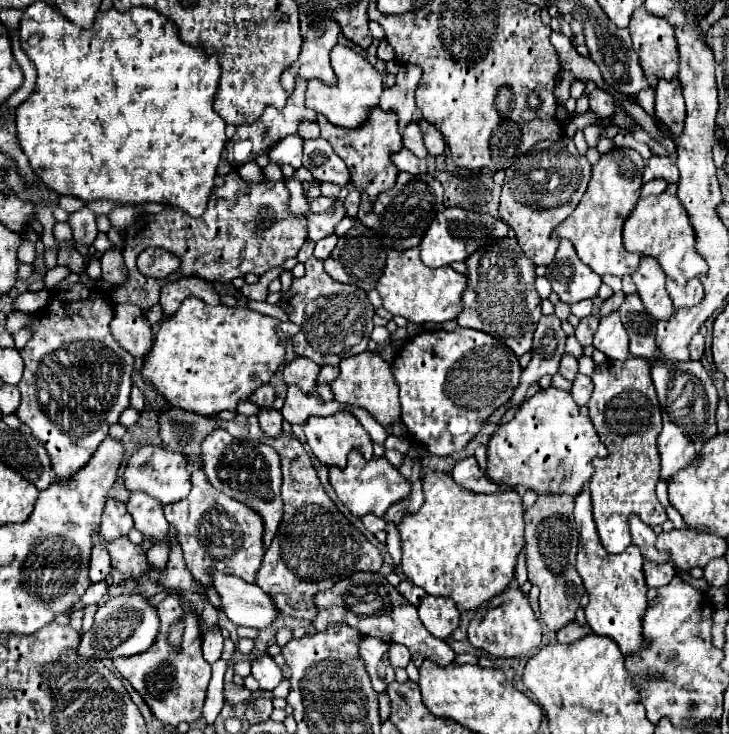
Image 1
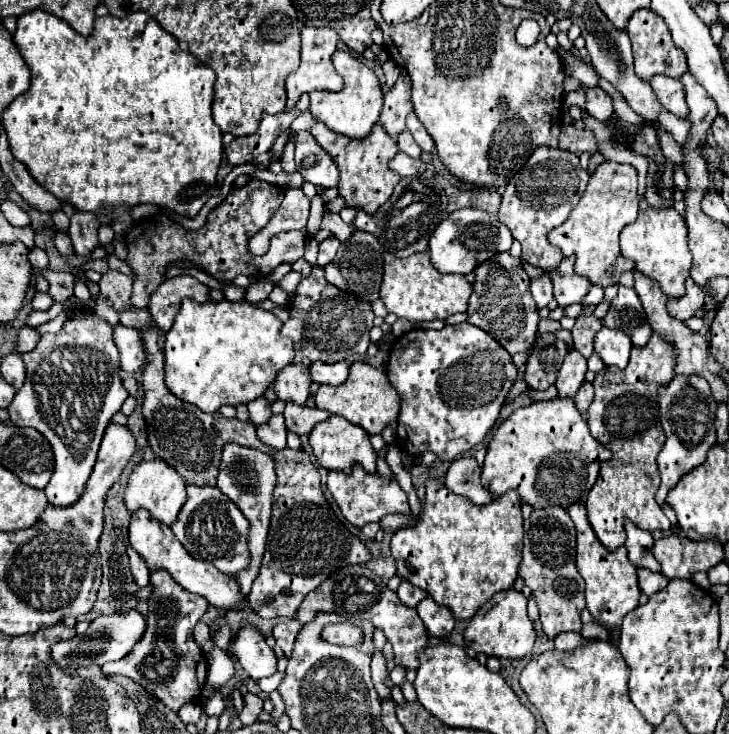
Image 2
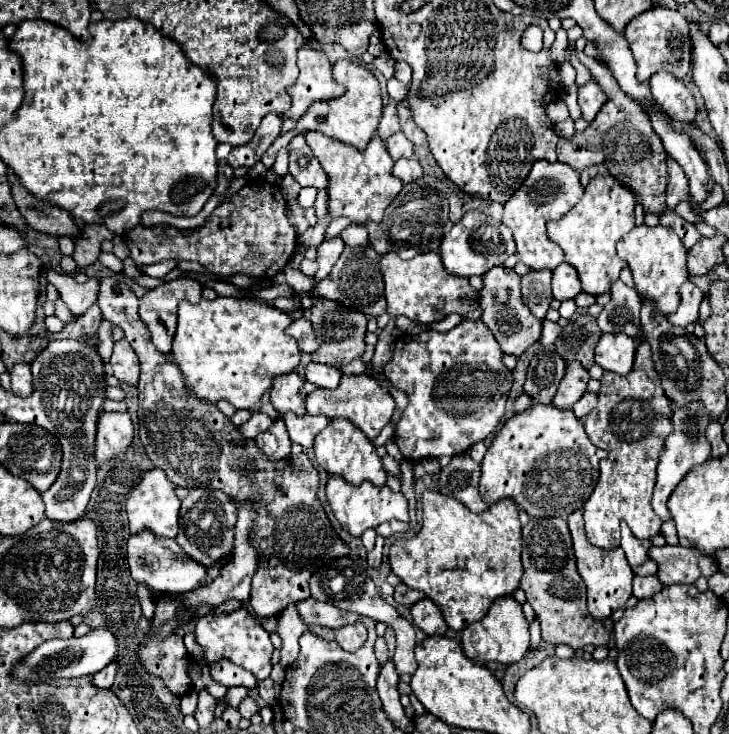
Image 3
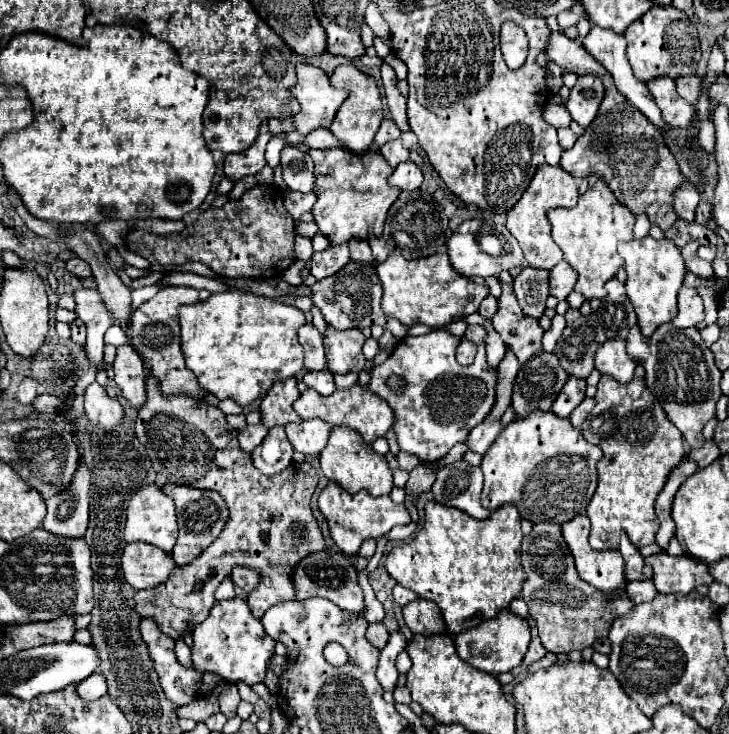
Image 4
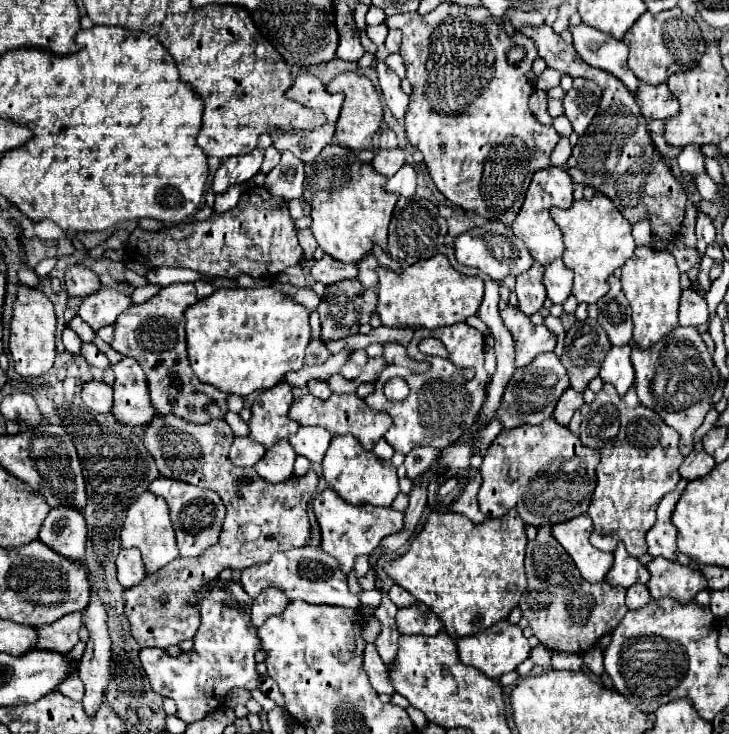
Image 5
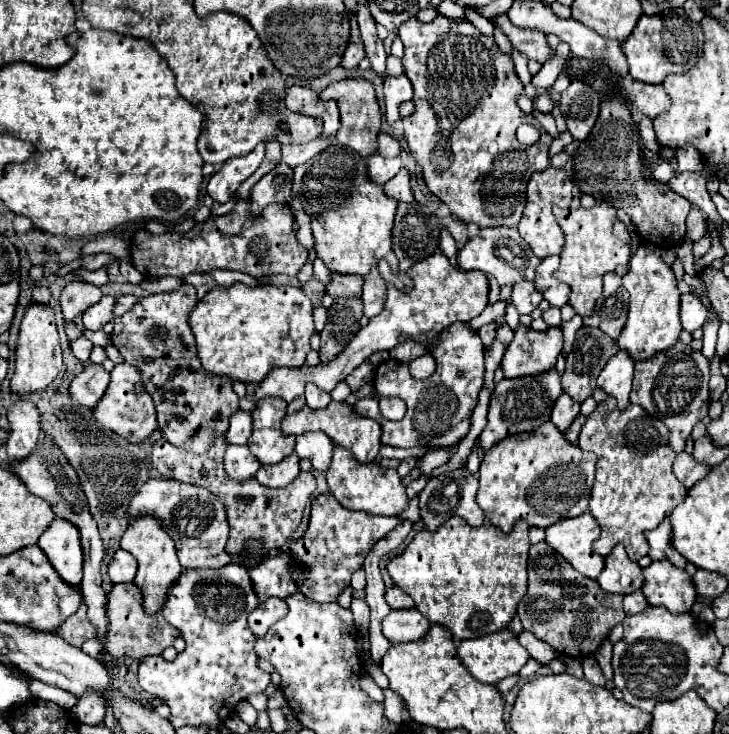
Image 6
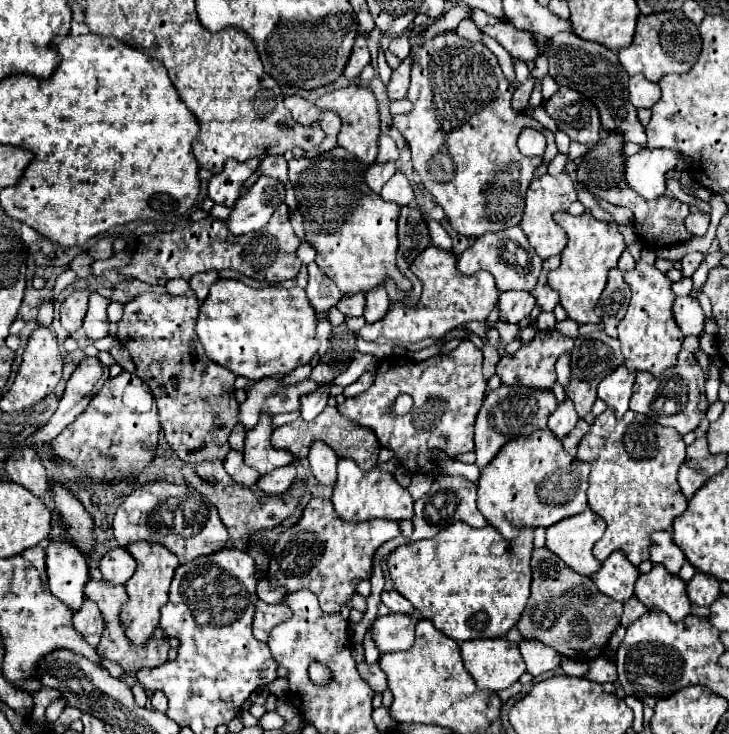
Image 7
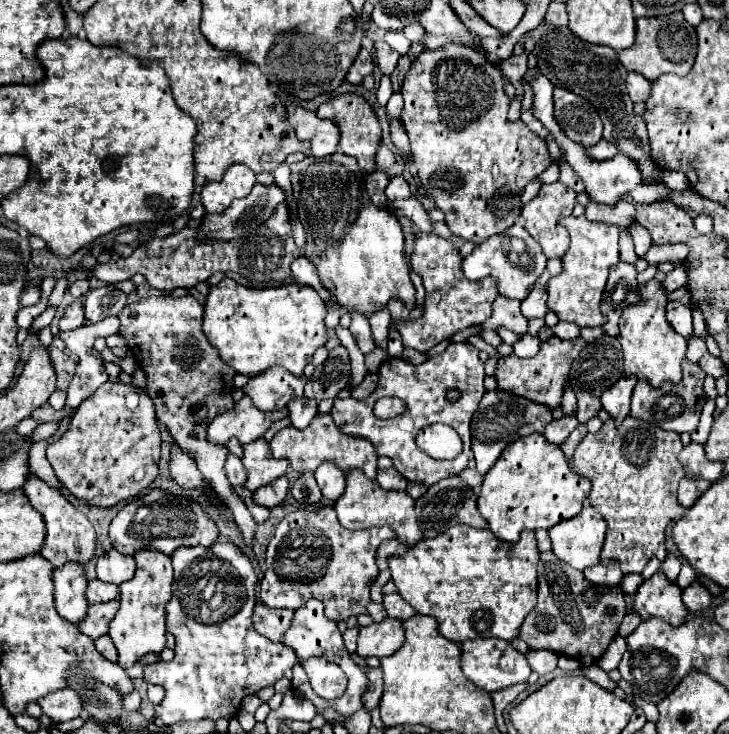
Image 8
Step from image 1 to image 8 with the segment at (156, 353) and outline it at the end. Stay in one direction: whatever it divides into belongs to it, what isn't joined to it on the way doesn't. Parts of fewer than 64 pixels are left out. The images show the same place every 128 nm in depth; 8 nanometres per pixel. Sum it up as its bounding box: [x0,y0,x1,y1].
[204,278,326,376]

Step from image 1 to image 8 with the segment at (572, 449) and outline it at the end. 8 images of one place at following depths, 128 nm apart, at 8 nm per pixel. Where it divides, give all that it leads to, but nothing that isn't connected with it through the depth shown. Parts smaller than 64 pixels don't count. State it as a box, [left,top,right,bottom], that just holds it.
[478,432,590,542]

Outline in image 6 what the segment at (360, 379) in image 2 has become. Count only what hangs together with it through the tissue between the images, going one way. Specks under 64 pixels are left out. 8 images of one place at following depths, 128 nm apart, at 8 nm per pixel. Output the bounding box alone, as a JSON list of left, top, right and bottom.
[282,400,382,462]

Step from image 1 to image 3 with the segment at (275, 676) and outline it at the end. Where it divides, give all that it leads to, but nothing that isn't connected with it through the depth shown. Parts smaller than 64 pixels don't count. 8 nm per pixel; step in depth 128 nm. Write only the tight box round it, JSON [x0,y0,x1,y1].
[196,608,272,680]

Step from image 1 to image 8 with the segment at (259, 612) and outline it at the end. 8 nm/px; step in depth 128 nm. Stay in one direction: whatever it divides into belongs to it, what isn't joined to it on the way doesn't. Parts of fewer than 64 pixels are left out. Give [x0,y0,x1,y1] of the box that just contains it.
[96,548,136,586]

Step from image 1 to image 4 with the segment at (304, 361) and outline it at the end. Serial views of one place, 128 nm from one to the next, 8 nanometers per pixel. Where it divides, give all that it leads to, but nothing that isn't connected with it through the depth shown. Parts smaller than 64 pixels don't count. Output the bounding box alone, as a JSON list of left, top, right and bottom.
[262,378,302,428]

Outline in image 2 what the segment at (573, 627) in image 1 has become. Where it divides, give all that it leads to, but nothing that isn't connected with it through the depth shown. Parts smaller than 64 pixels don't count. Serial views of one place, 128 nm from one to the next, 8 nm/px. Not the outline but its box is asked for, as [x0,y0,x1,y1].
[556,632,582,650]

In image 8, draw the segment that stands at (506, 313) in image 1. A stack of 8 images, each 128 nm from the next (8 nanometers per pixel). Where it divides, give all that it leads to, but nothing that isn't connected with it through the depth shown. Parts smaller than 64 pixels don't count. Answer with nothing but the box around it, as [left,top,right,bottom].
[494,336,586,408]

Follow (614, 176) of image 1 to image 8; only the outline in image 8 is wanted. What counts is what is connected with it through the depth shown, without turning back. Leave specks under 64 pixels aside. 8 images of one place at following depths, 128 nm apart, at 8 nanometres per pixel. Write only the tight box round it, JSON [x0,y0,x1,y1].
[548,216,620,328]

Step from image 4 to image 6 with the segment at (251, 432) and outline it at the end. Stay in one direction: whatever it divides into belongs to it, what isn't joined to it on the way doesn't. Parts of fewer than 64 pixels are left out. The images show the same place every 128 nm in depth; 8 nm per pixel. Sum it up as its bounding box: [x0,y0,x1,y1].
[224,444,260,480]

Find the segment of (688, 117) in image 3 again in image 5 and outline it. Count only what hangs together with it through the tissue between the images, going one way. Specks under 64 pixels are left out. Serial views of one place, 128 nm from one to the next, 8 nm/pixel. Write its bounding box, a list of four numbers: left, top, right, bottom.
[640,84,680,118]

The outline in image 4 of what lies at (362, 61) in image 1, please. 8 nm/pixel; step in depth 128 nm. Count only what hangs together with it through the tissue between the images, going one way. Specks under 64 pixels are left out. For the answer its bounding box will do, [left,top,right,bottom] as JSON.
[330,64,384,152]

